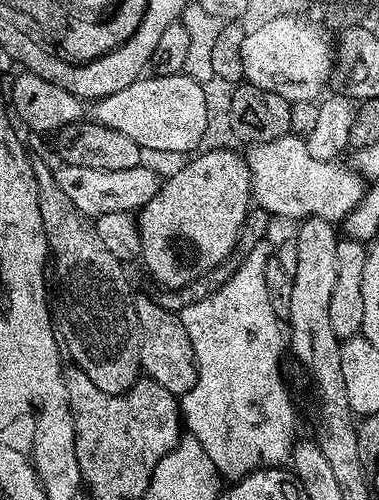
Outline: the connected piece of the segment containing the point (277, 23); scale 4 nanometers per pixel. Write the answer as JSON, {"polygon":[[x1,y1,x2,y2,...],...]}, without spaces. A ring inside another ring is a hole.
{"polygon":[[294,16,271,17,259,22,256,28,245,34,242,41,245,80,263,90,274,91,290,102,316,101,325,92,324,84,330,81,334,73,334,37,326,30,324,25,312,25,311,22,297,20]]}

